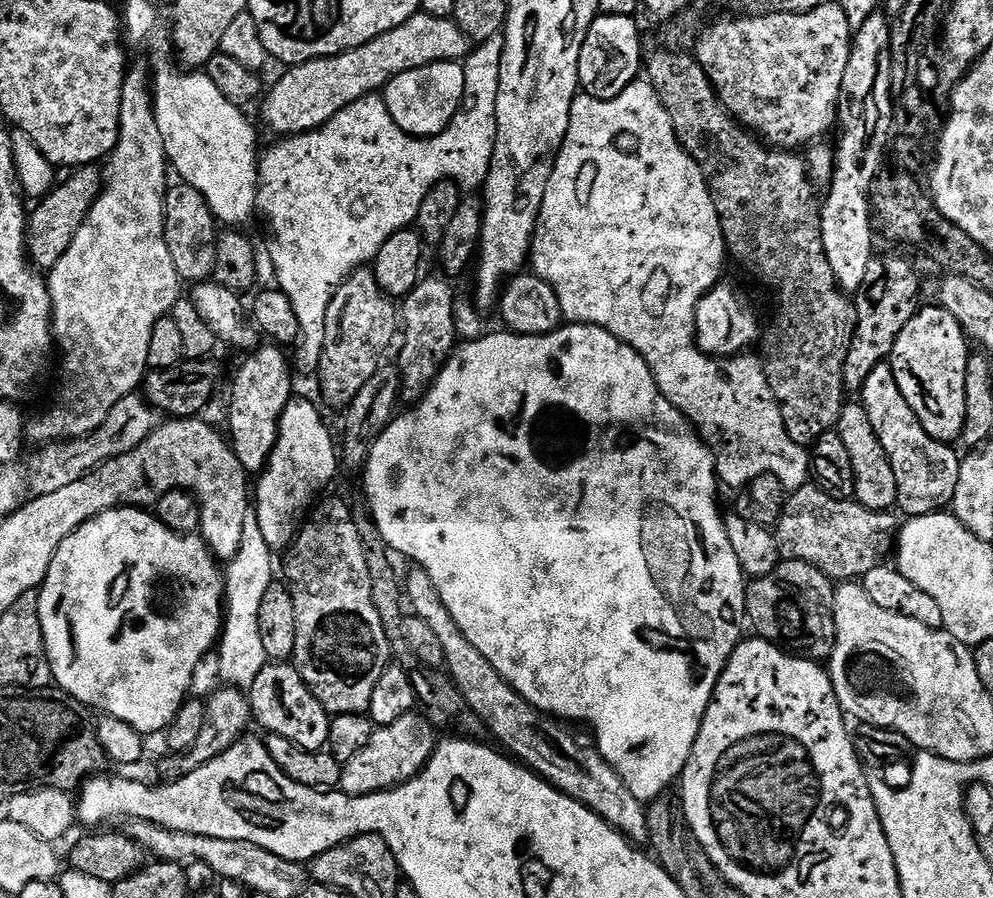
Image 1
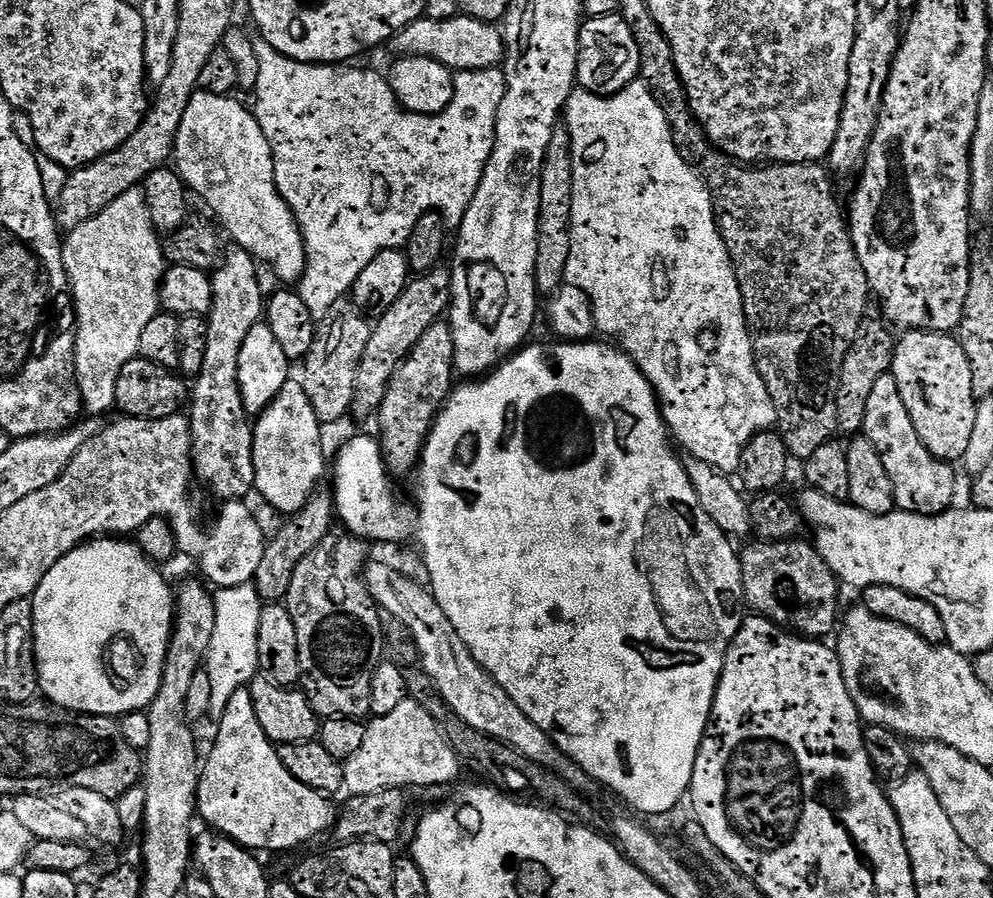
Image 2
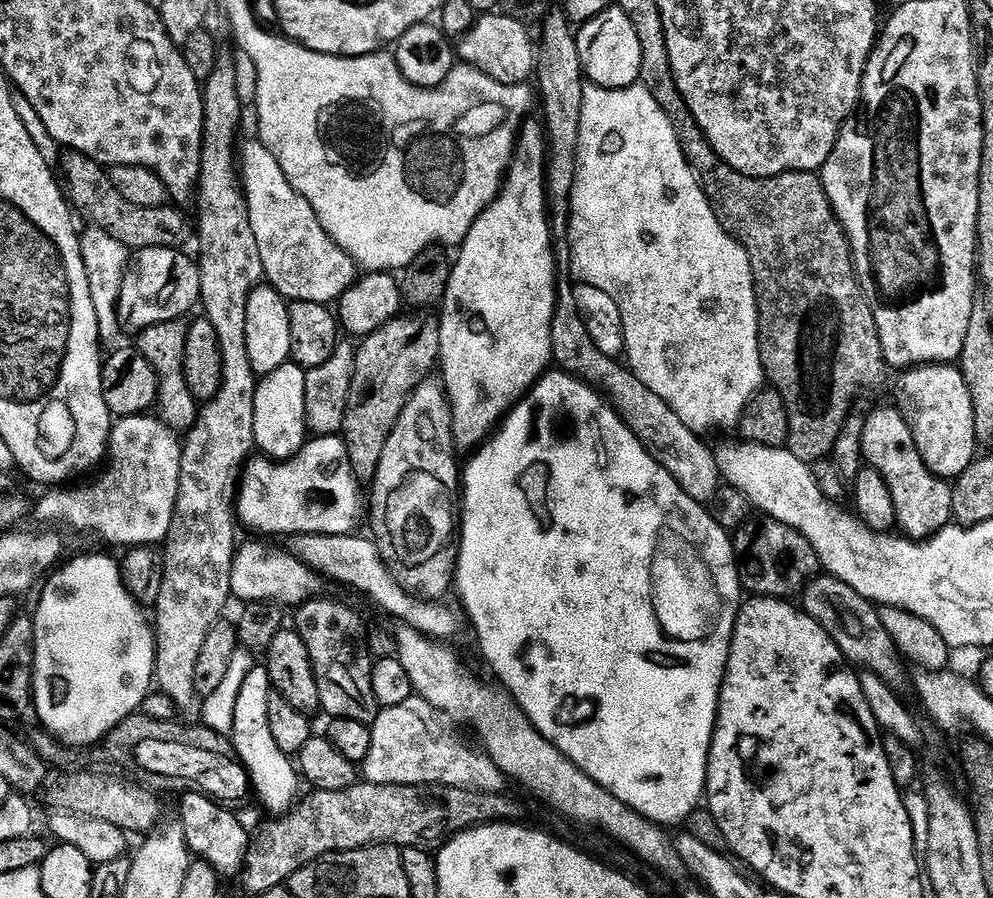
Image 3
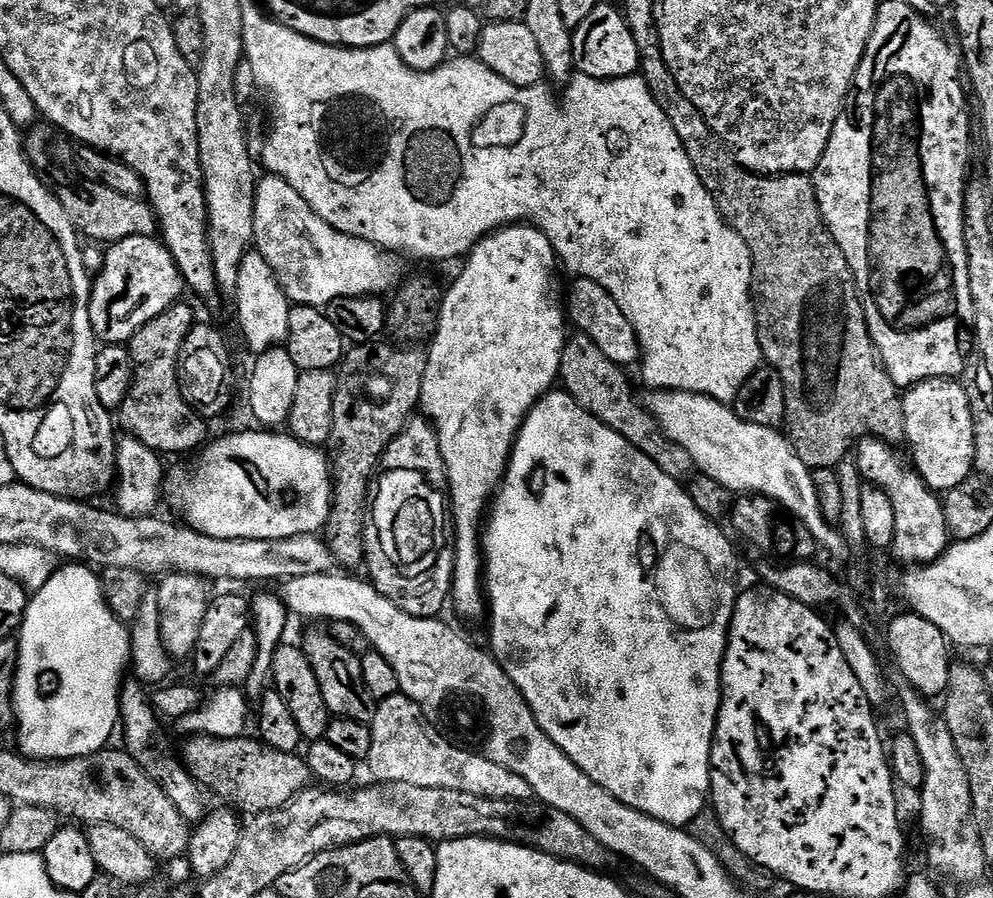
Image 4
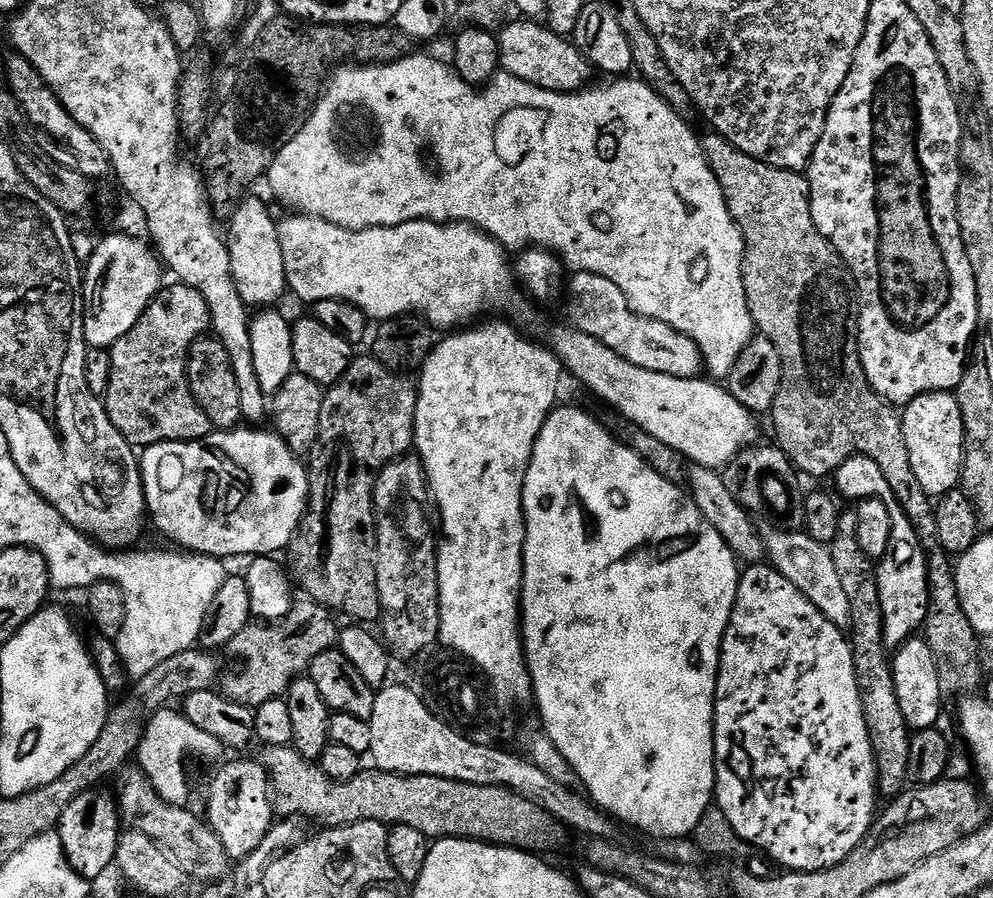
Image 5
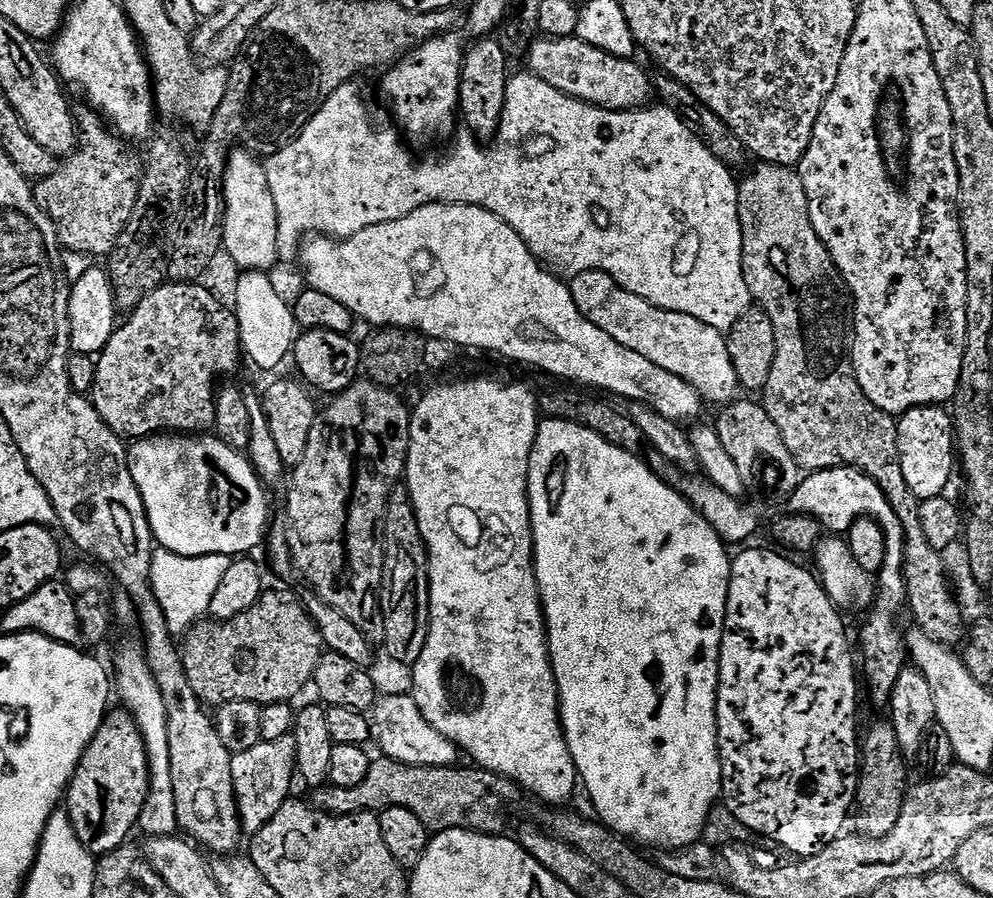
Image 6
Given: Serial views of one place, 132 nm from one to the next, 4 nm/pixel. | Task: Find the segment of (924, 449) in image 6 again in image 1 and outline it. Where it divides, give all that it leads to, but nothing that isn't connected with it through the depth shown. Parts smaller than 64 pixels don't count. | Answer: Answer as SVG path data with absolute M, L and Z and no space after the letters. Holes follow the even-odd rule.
M939 306L921 307L910 322L906 322L906 330L898 334L898 342L894 342L894 350L890 363L894 370L894 378L898 382L898 390L902 390L902 398L910 402L910 410L922 422L922 430L930 434L930 438L941 440L943 444L952 444L960 440L966 422L966 366L970 355L970 341L965 336L962 326L958 326L958 318Z

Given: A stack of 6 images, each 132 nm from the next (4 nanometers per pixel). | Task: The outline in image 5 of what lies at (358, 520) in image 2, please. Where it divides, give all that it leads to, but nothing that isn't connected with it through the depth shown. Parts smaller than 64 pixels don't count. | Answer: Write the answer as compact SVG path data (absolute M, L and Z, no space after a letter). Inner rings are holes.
M241 426L235 430L214 430L206 438L201 440L179 440L178 442L162 442L161 444L155 444L149 448L143 449L139 453L138 459L140 461L140 477L144 483L144 503L146 505L147 515L150 517L151 523L152 520L156 523L156 528L164 536L169 536L176 544L181 544L181 549L187 550L192 554L199 554L201 556L215 556L217 558L229 558L228 556L246 556L246 558L260 557L260 556L269 556L273 554L280 554L287 549L288 545L292 542L292 536L298 530L298 526L304 520L304 514L308 511L308 469L302 463L301 457L295 456L295 454L288 449L286 442L281 436L277 436L275 431L268 430L268 432L256 432L260 430L253 430L248 426Z

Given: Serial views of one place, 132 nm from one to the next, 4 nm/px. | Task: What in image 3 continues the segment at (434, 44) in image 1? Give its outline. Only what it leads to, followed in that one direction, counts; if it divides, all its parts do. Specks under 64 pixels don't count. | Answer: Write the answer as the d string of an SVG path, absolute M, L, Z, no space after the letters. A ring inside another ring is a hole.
M484 14L477 19L476 24L464 36L458 40L458 56L461 61L469 68L476 68L482 74L494 78L494 82L502 82L519 86L528 79L533 79L534 73L538 68L538 54L532 50L532 36L527 32L525 21L516 20L512 16L503 14Z

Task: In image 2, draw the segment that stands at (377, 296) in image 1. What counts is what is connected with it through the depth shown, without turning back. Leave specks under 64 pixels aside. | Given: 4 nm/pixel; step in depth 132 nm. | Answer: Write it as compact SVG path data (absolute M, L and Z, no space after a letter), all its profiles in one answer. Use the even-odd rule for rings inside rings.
M351 299L334 302L330 312L331 319L319 325L314 346L302 361L302 383L306 390L306 398L310 398L310 406L314 406L314 414L324 426L351 413L358 368L362 356L366 354L366 346L370 342L373 329L369 317L361 314Z

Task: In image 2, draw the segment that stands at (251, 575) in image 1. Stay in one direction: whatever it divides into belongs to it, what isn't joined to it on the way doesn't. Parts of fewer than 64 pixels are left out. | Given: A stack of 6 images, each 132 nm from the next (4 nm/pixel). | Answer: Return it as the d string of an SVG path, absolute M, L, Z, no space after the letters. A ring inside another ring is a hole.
M255 583L221 588L214 596L214 638L206 657L206 670L210 674L210 713L218 718L226 710L230 698L240 688L248 688L260 672L258 654L258 618L262 601Z

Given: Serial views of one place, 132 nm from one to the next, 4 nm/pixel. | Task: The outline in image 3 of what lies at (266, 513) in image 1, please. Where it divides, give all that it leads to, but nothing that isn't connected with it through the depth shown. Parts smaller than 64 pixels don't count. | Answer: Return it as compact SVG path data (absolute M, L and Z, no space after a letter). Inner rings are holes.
M291 362L278 366L268 376L259 377L254 394L254 438L256 448L267 459L283 462L304 449L309 439L306 422L306 371Z

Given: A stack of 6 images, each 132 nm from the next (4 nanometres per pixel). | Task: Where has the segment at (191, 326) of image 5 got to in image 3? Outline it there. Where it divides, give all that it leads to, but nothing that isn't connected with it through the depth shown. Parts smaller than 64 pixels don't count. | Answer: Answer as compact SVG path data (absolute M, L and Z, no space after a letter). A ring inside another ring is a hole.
M183 319L170 322L158 322L154 326L139 333L138 349L157 374L157 400L159 419L164 425L177 434L187 433L194 426L198 415L198 402L190 394L190 386L186 386L184 359L186 358L186 334L188 324ZM160 410L160 412L159 412Z

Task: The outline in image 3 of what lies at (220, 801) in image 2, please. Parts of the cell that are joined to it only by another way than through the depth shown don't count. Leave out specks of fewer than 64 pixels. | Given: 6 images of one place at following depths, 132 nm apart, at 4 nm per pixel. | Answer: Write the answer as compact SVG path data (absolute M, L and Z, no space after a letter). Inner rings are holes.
M254 666L250 674L246 674L246 682L242 682L242 690L238 690L238 702L234 702L234 726L231 742L236 747L236 757L240 759L248 772L251 791L256 791L258 799L264 803L264 808L272 814L284 814L297 803L296 791L302 785L301 777L295 763L282 750L278 750L278 742L274 742L274 734L270 734L270 692L273 691L272 679L268 676L267 667Z

